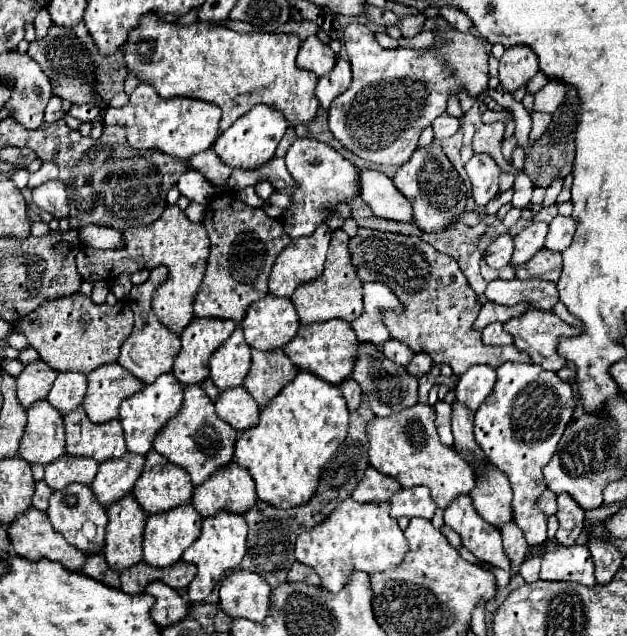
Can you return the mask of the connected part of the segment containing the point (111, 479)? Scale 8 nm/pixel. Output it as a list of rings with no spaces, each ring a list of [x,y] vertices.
[[[126,452],[116,460],[104,460],[98,464],[98,474],[90,488],[102,506],[110,506],[112,502],[132,492],[132,486],[142,474],[142,468],[144,456],[136,456],[134,452]]]

